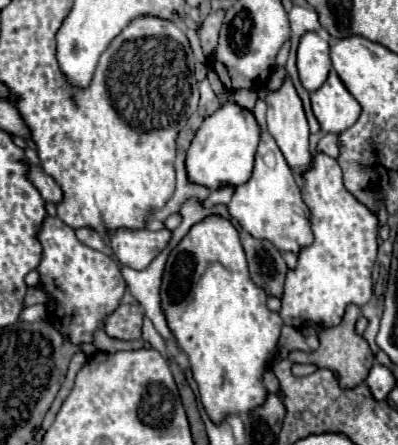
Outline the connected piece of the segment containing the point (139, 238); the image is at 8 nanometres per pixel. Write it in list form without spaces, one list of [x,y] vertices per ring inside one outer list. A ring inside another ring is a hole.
[[[119,228],[107,232],[109,246],[115,254],[115,258],[133,270],[143,270],[149,266],[149,262],[167,246],[171,238],[169,230],[129,230],[129,228]]]

